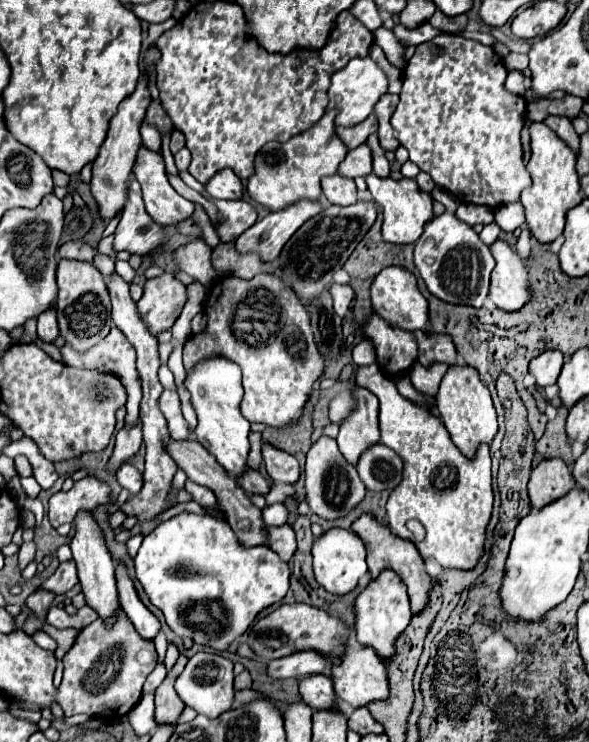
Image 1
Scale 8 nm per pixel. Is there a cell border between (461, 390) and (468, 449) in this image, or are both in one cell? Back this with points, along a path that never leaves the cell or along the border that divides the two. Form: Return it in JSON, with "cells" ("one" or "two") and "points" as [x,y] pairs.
{"cells":"one","points":[[479,436]]}

